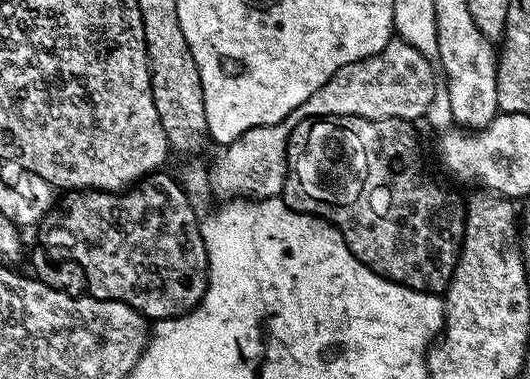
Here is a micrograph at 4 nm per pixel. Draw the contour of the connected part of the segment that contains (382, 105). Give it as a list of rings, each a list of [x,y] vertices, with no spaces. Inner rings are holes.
[[[392,38],[380,54],[352,62],[336,74],[308,102],[296,106],[279,124],[256,126],[232,143],[221,149],[222,157],[214,164],[214,172],[209,173],[208,184],[215,188],[222,198],[274,198],[286,185],[288,149],[294,128],[304,120],[333,118],[336,116],[359,116],[360,118],[400,118],[411,122],[421,121],[430,108],[436,91],[434,85],[436,68],[431,57],[420,54],[408,42]]]

